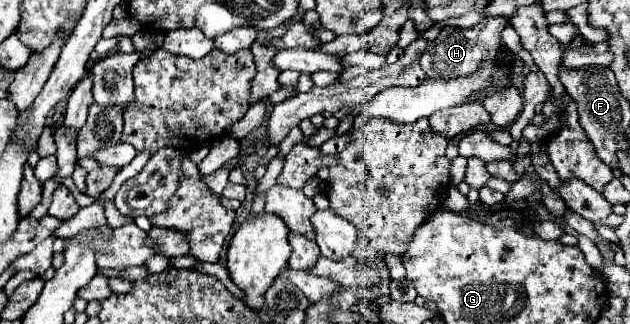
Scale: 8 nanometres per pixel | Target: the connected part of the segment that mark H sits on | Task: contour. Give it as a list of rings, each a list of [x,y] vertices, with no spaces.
[[[487,16],[483,18],[479,24],[471,26],[471,28],[457,28],[457,26],[443,26],[441,32],[437,34],[437,38],[433,42],[429,42],[429,46],[425,48],[425,54],[421,56],[421,68],[425,70],[425,74],[429,78],[443,78],[443,80],[451,80],[457,76],[465,76],[471,74],[473,70],[479,68],[481,58],[485,52],[497,50],[501,46],[501,38],[499,32],[503,30],[503,26],[507,24],[507,18],[503,16]]]

